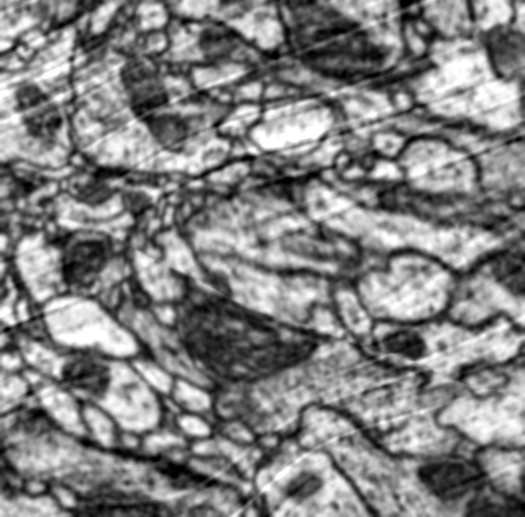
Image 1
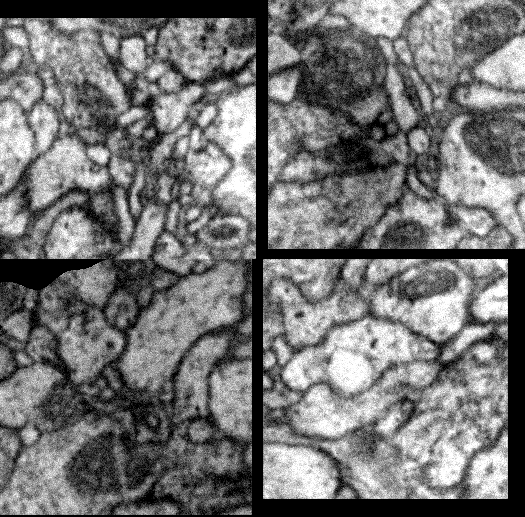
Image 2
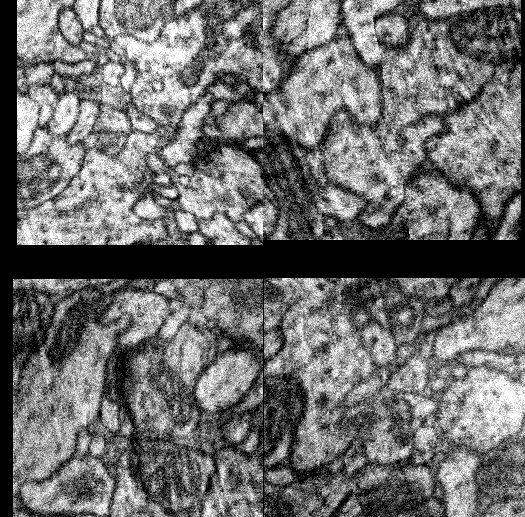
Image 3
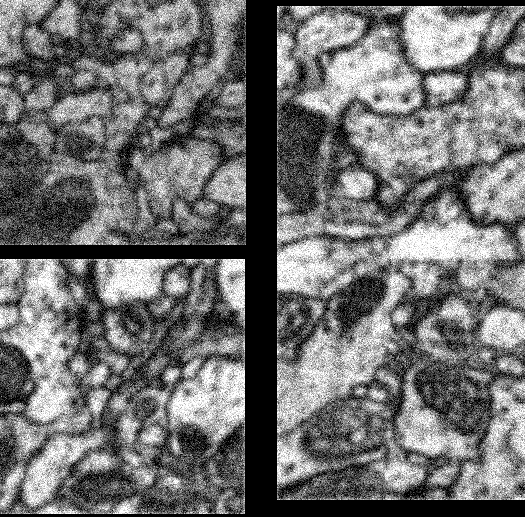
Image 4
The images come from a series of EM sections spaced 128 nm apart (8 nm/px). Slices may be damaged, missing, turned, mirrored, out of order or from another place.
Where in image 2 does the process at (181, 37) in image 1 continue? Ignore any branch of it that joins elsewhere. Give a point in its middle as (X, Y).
(93, 94)

